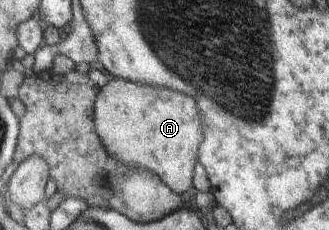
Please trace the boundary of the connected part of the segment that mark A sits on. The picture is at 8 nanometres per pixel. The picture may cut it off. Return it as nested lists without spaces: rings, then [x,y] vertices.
[[[111,76],[95,101],[95,128],[108,153],[128,166],[152,170],[175,194],[190,188],[192,166],[203,142],[203,123],[194,100],[160,86],[134,84]]]

